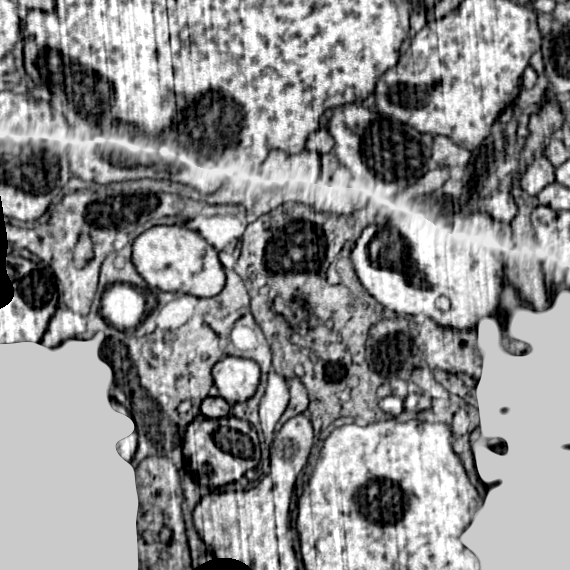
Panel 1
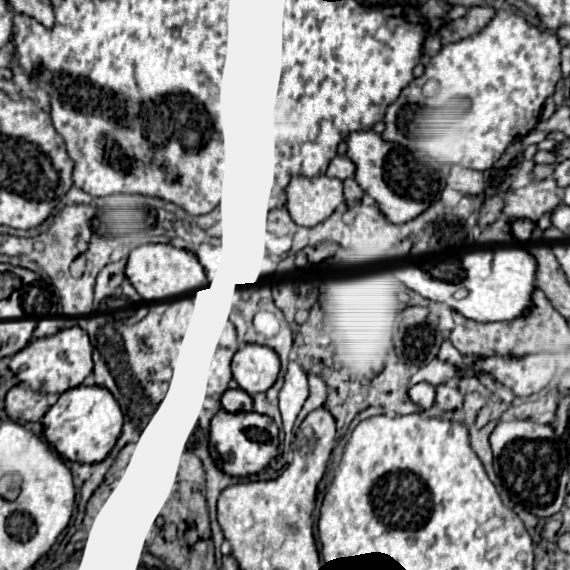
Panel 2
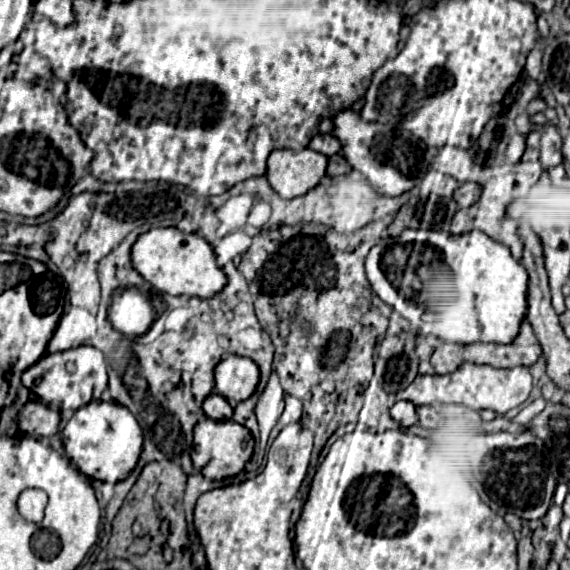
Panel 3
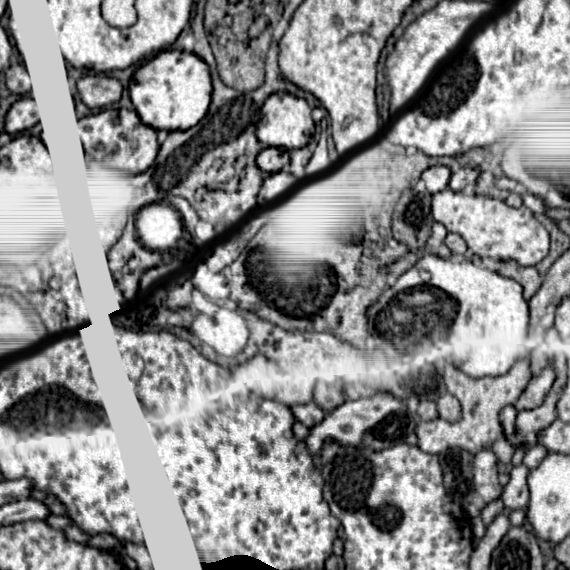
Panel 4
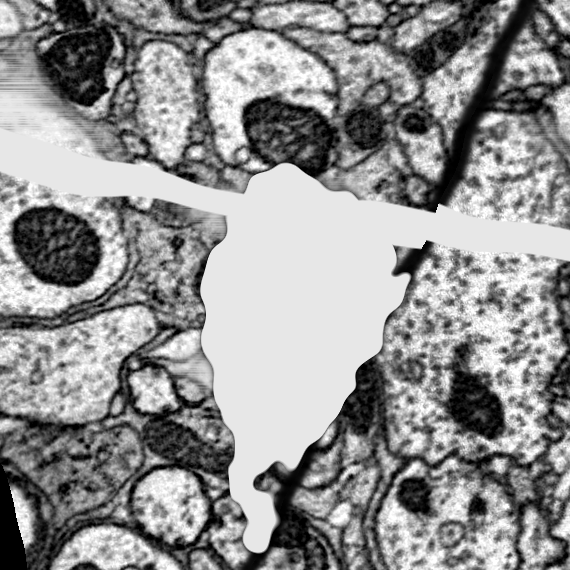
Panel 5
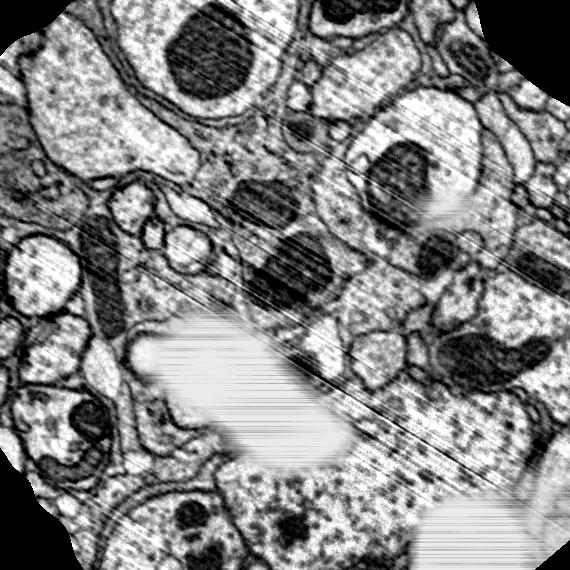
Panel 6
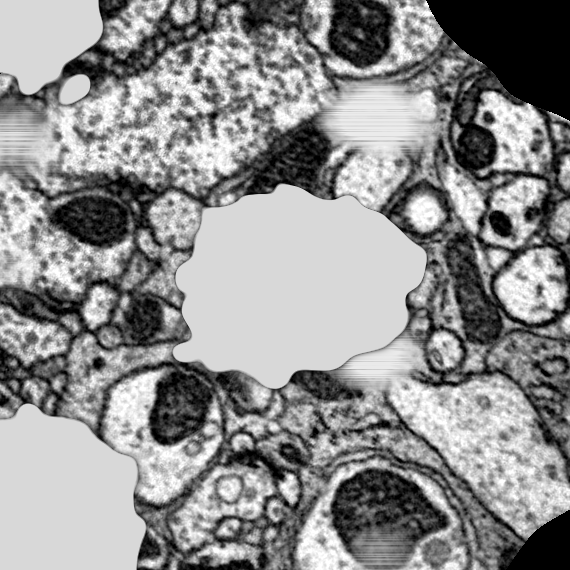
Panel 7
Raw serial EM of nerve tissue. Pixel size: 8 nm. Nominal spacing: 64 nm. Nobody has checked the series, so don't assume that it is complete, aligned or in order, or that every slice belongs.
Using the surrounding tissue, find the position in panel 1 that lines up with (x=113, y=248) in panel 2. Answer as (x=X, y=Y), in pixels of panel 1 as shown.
(x=116, y=236)

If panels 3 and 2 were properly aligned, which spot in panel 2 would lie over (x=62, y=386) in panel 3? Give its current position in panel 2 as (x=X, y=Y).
(x=48, y=373)

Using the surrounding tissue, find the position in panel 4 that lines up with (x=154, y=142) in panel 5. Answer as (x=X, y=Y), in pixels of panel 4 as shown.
(x=462, y=196)

